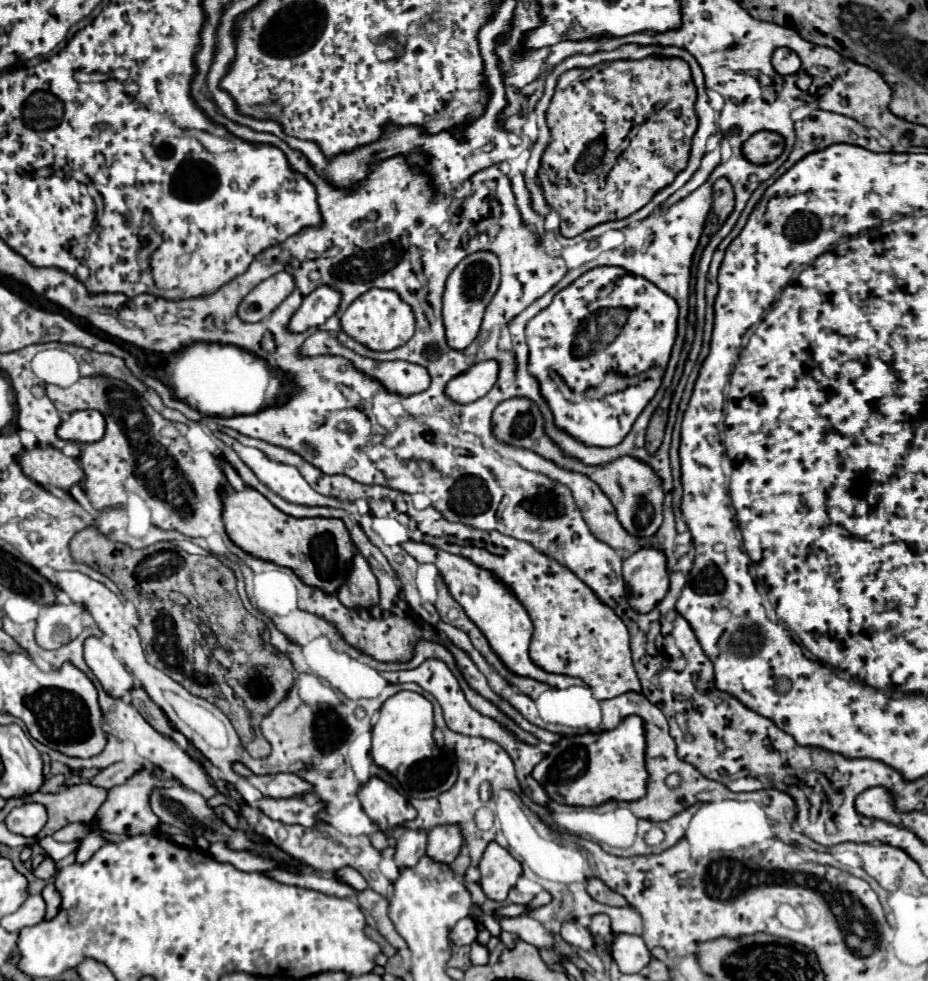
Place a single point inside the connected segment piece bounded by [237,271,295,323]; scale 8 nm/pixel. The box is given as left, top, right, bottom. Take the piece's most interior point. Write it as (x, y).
(260, 302)

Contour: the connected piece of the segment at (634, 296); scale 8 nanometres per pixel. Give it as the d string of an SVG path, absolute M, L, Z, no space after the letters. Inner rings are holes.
M595 267L573 285L561 289L551 305L539 311L525 327L525 337L529 341L529 371L539 381L539 391L543 391L543 399L549 403L555 427L589 447L619 445L631 431L635 419L643 413L643 407L647 407L661 387L677 337L677 313L679 307L667 293L645 277L627 273L621 267ZM611 371L631 377L639 375L639 385L607 397L579 401L577 395L599 387Z

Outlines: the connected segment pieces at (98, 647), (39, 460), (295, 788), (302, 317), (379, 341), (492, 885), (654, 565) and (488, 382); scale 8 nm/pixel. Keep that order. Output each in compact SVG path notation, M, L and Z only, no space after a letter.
M89 637L85 641L85 661L89 669L99 679L101 687L115 699L123 699L125 693L131 693L135 687L133 677L125 671L125 667L117 661L111 647L103 645L97 637Z
M39 445L33 451L25 449L19 455L19 465L29 479L33 479L43 487L51 485L63 491L71 491L73 485L83 485L85 481L79 461L63 455L55 447Z
M233 763L233 771L245 777L253 787L257 787L265 797L289 799L311 791L311 785L295 773L275 773L275 775L255 775L243 763Z
M319 287L313 293L309 293L301 307L295 311L295 315L289 321L291 333L303 333L311 327L323 325L331 315L335 315L339 307L339 293L331 287Z
M369 289L361 297L357 297L341 315L343 331L355 339L357 343L373 349L373 351L393 351L405 345L415 333L413 311L407 303L399 299L395 291L387 289Z
M489 843L479 861L479 871L479 885L483 893L493 901L505 901L509 889L521 875L521 863L501 845Z
M643 547L623 561L623 579L633 611L651 611L669 589L665 555L653 547Z
M481 361L471 365L471 369L467 369L465 373L457 375L455 379L451 379L445 387L445 395L459 403L459 405L467 405L473 403L477 399L481 399L497 381L497 363L495 361Z

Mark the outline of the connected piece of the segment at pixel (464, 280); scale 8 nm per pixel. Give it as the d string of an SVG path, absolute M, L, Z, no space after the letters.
M479 251L467 255L449 275L445 293L443 293L443 323L445 323L445 339L451 349L465 351L477 337L485 307L493 299L499 287L499 261L489 251Z

